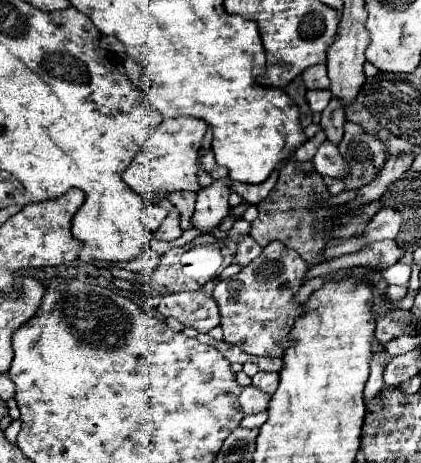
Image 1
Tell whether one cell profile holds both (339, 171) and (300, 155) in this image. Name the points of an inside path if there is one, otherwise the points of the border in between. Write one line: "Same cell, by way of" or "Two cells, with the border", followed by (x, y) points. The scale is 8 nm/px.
Two cells, with the border (311, 162), (313, 160), (313, 157), (315, 156), (315, 153), (317, 153), (319, 145), (323, 144), (326, 140)

